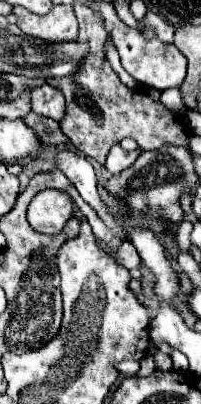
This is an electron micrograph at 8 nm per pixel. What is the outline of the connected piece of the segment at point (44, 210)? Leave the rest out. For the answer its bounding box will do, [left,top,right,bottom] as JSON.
[27,189,73,235]

